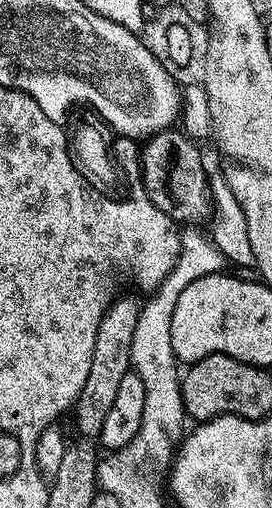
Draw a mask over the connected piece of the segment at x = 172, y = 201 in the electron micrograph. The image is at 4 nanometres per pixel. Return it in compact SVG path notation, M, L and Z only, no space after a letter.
M166 130L157 132L144 141L145 149L139 152L141 181L147 190L147 198L163 214L175 222L181 220L208 221L213 207L209 194L209 172L198 146L184 131Z

